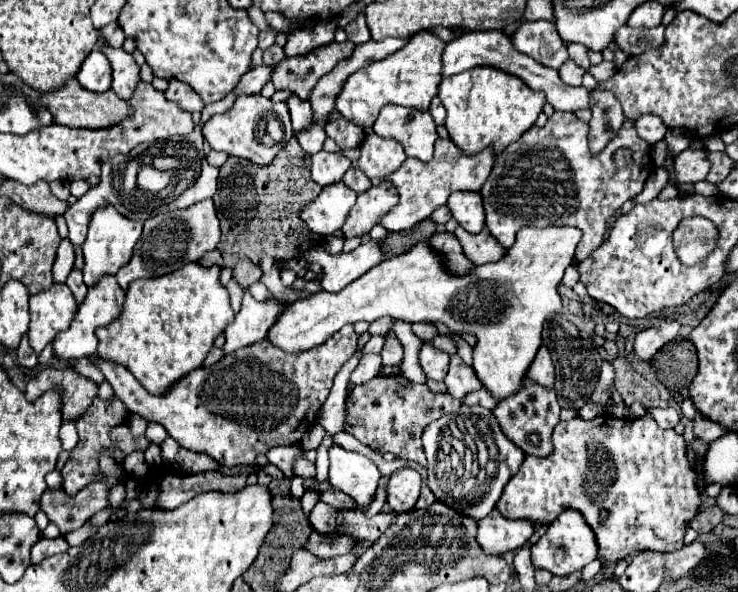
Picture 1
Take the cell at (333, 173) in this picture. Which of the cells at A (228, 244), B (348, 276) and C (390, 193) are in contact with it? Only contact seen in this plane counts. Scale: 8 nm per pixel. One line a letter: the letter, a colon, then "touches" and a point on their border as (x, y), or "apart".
A: touches (310, 173)
B: apart
C: apart

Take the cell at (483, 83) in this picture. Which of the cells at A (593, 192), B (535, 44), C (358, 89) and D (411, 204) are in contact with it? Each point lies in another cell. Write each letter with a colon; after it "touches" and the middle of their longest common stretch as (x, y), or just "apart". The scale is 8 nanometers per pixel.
A: touches (516, 139)
B: apart
C: touches (438, 86)
D: touches (471, 153)

